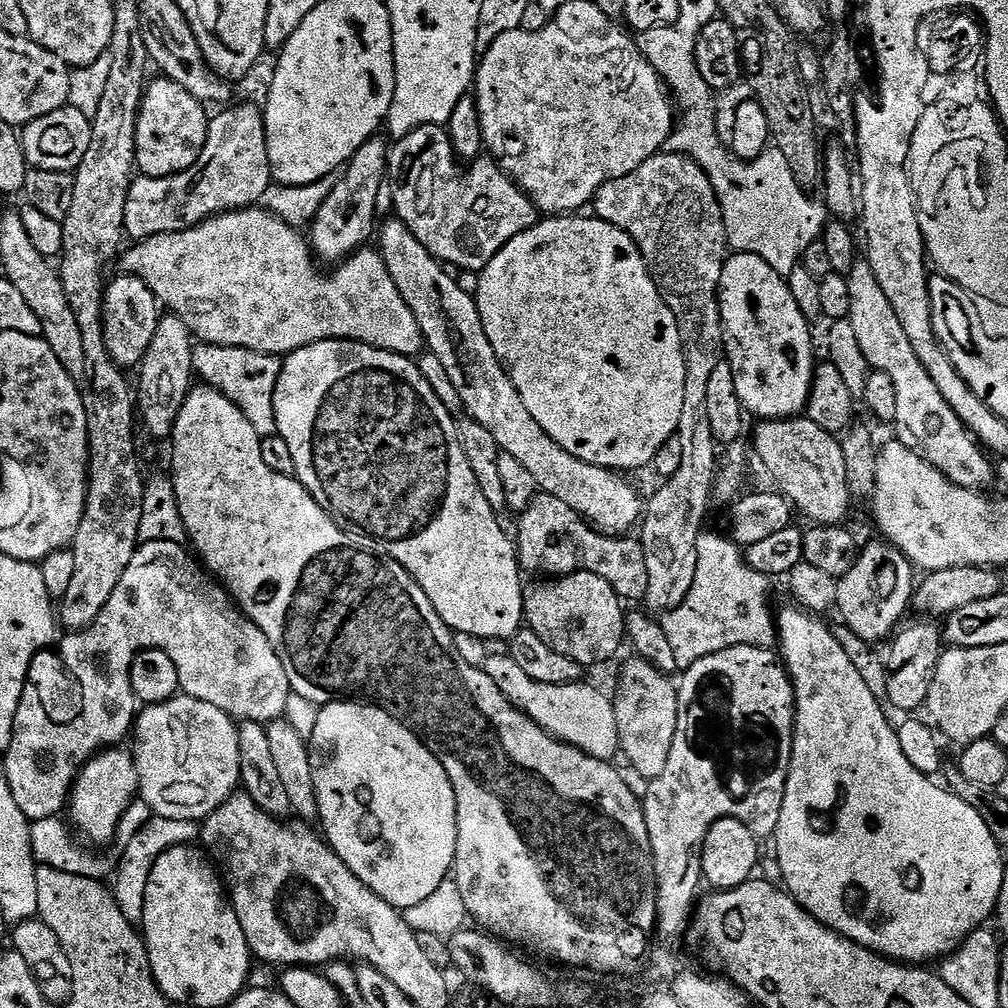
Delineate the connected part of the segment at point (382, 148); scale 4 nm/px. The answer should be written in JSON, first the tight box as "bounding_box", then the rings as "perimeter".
{"bounding_box":[310,138,389,261],"perimeter":[[[380,138],[367,140],[348,161],[338,186],[330,190],[326,202],[322,202],[318,214],[310,221],[310,247],[321,261],[343,261],[353,252],[363,249],[367,245],[364,243],[371,236],[373,239],[372,223],[376,220],[376,203],[380,200],[380,187],[385,187],[386,184],[389,151],[389,145],[384,145]]]}

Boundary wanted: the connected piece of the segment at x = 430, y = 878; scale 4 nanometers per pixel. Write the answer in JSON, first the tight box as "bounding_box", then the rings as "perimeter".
{"bounding_box":[310,702,456,910],"perimeter":[[[337,702],[323,705],[317,714],[317,724],[310,739],[310,748],[314,753],[314,786],[320,811],[318,820],[319,823],[324,823],[323,835],[328,847],[373,894],[392,907],[403,910],[410,906],[418,906],[418,902],[426,902],[426,898],[430,898],[430,894],[434,894],[434,890],[438,890],[438,886],[442,886],[442,882],[449,879],[456,862],[456,795],[442,762],[438,762],[438,758],[426,747],[424,741],[414,735],[406,725],[399,724],[387,710],[367,702]]]}

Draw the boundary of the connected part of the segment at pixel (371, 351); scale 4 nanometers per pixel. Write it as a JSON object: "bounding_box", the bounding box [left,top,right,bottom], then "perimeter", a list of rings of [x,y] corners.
{"bounding_box":[274,340,524,640],"perimeter":[[[323,340],[314,342],[305,348],[287,353],[280,366],[280,376],[276,380],[274,390],[274,414],[276,415],[276,431],[290,446],[290,455],[294,457],[296,467],[295,479],[300,481],[304,489],[326,510],[336,521],[336,525],[349,536],[359,538],[365,545],[375,551],[394,558],[410,573],[416,585],[430,598],[434,610],[442,618],[446,627],[453,633],[464,636],[477,636],[480,640],[504,640],[519,630],[524,620],[524,593],[520,576],[522,569],[516,558],[513,541],[504,533],[499,524],[498,514],[486,502],[486,494],[478,486],[478,478],[474,478],[474,470],[470,470],[470,462],[466,462],[466,454],[462,454],[460,433],[457,421],[438,402],[438,394],[430,390],[430,382],[422,378],[419,363],[407,356],[399,356],[381,348],[371,348],[365,344],[357,344],[354,340]]]}

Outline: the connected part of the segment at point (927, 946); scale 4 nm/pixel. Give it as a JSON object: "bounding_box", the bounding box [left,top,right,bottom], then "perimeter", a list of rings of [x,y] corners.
{"bounding_box":[774,606,1006,962],"perimeter":[[[791,606],[784,613],[778,616],[778,647],[779,655],[782,657],[782,663],[785,668],[788,669],[788,677],[792,679],[792,689],[796,691],[796,726],[792,729],[792,757],[790,758],[790,766],[788,767],[788,777],[786,778],[786,790],[784,791],[784,797],[782,798],[782,812],[778,818],[778,826],[776,827],[776,835],[774,837],[774,843],[776,843],[776,860],[780,863],[780,872],[784,875],[784,881],[782,881],[783,887],[786,889],[788,895],[793,896],[803,906],[815,920],[820,920],[831,928],[833,932],[837,932],[839,936],[844,936],[847,940],[853,940],[855,944],[862,945],[863,948],[869,948],[872,952],[875,952],[893,962],[928,962],[924,960],[932,959],[939,961],[941,958],[948,956],[949,953],[955,951],[959,947],[961,941],[964,941],[966,937],[976,929],[979,929],[984,919],[987,916],[991,917],[996,910],[996,903],[1000,901],[1000,891],[1002,890],[1002,882],[1006,878],[1006,872],[1004,872],[1004,860],[1002,855],[1002,849],[996,844],[994,835],[991,834],[987,828],[987,823],[979,816],[978,810],[974,810],[974,806],[969,804],[969,801],[962,795],[955,796],[952,792],[947,792],[944,788],[939,788],[935,783],[937,782],[933,777],[924,775],[923,772],[917,770],[914,766],[910,766],[910,758],[906,758],[906,754],[902,754],[902,746],[898,742],[896,737],[896,728],[893,725],[888,725],[888,720],[884,717],[884,712],[881,701],[876,700],[875,696],[870,692],[866,683],[862,680],[862,677],[855,670],[853,662],[850,662],[849,655],[846,654],[842,646],[834,638],[834,634],[831,633],[830,627],[827,623],[823,624],[823,619],[817,618],[815,615],[809,614],[799,607]]]}

